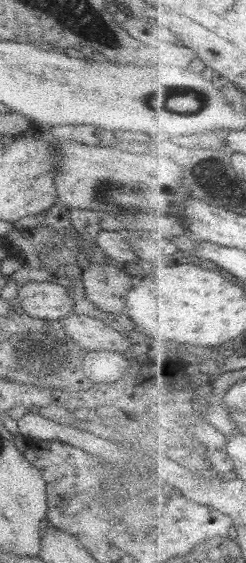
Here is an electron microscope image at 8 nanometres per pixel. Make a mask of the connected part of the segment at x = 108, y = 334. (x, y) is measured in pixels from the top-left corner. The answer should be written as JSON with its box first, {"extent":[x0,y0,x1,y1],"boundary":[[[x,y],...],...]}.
{"extent":[61,312,129,353],"boundary":[[[86,312],[72,313],[61,319],[63,327],[73,341],[88,353],[98,350],[119,351],[129,350],[129,339],[123,333],[105,326],[93,314]]]}

